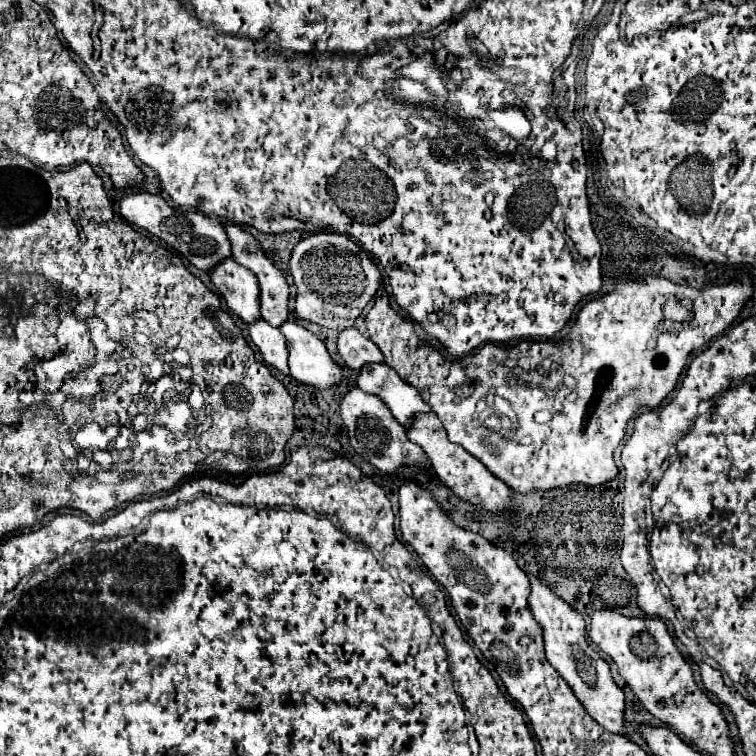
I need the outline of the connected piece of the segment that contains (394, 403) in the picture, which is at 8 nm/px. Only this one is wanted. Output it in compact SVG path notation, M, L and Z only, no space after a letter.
M367 364L357 380L363 392L369 392L385 402L395 420L409 426L417 414L431 412L431 406L423 402L421 394L397 376L387 364Z

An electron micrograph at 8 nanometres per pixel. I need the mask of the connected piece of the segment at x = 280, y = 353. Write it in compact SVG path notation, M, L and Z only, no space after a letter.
M257 320L249 324L249 334L251 334L253 344L263 354L263 362L267 366L277 368L281 374L289 376L287 344L285 344L285 336L281 334L281 330L269 326L265 320Z

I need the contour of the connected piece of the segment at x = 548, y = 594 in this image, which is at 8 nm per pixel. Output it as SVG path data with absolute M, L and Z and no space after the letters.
M531 578L531 596L529 606L535 616L535 620L543 628L545 636L545 652L551 666L565 678L565 682L571 686L587 714L599 722L605 730L613 734L627 736L625 728L625 694L623 690L613 682L609 664L587 644L585 640L585 622L579 612L575 612L565 600L555 596L545 584L541 584L537 578Z

